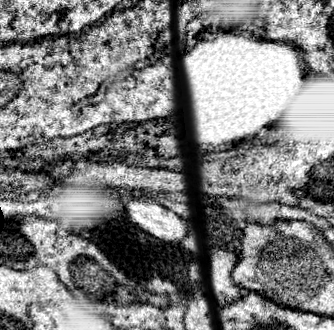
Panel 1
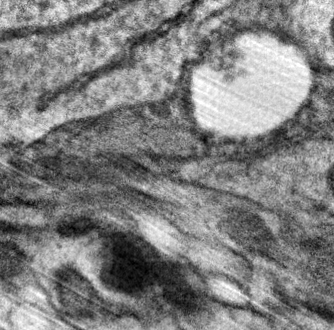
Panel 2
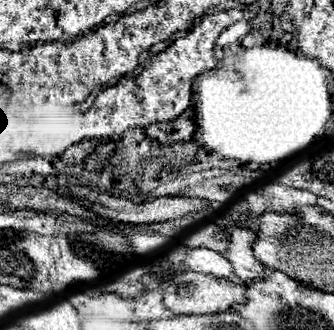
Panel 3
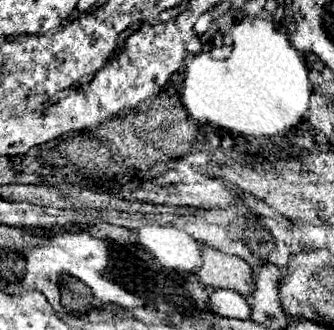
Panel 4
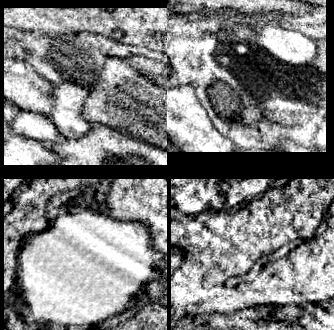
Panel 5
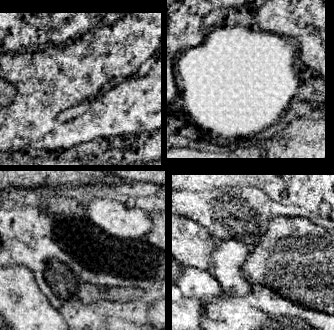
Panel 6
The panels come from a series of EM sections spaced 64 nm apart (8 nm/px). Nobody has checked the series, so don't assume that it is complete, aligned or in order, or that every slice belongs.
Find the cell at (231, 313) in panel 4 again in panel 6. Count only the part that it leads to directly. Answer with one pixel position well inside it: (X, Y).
(196, 284)

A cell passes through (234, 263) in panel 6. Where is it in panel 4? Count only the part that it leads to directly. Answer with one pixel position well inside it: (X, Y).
(265, 305)

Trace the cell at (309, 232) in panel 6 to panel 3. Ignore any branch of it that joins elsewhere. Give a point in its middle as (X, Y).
(312, 247)

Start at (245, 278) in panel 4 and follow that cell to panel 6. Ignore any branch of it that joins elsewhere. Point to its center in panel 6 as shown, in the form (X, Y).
(181, 237)

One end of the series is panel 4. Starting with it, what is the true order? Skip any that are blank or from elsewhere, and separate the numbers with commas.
4, 2, 3, 1, 5, 6

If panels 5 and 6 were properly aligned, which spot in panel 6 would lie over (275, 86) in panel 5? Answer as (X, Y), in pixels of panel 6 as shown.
(117, 267)

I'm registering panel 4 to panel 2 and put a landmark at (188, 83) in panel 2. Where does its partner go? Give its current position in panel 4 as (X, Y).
(185, 74)

